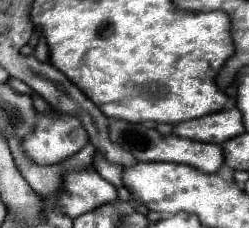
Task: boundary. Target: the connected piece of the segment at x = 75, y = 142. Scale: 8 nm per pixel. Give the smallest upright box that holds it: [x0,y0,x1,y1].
[24,113,88,165]

